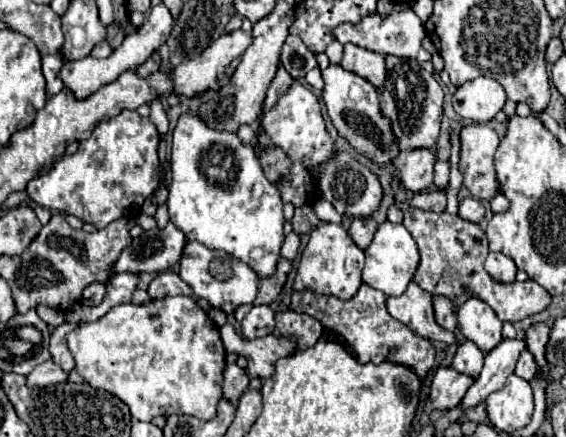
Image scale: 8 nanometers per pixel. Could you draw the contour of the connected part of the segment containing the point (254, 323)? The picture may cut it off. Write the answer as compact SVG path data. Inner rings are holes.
M256 305L242 319L242 335L246 339L266 337L274 331L274 311L268 305Z

